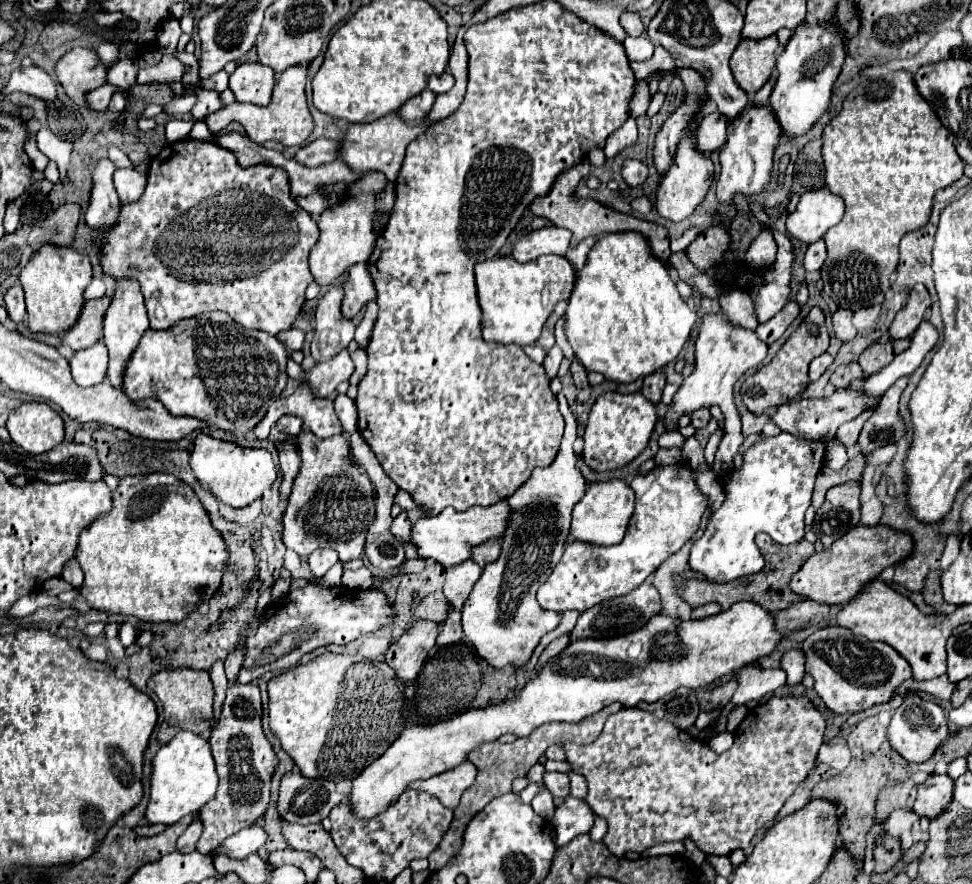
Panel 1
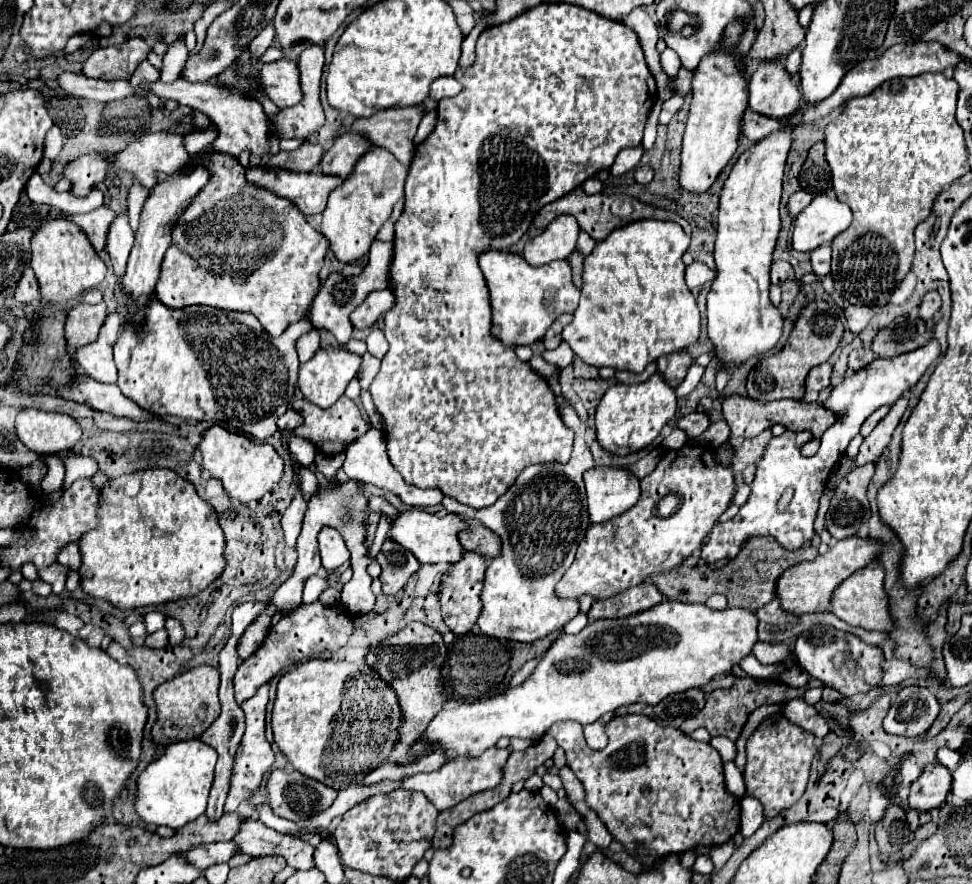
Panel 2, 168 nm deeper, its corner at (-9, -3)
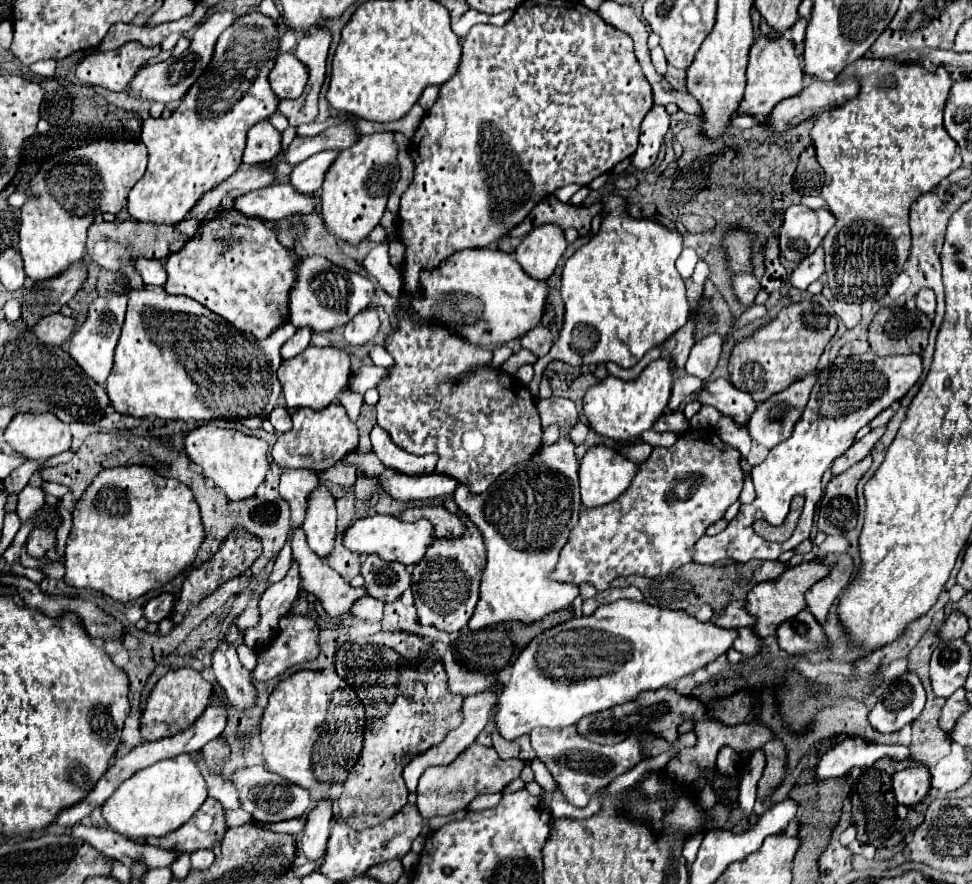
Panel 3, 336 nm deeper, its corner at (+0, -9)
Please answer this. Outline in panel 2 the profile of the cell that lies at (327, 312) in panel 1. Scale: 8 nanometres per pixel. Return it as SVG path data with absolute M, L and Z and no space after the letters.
M374 241L372 249L370 249L370 261L368 267L360 273L360 275L342 275L338 271L330 273L328 279L322 283L320 291L316 293L316 297L312 299L310 305L310 323L320 327L320 329L328 329L336 341L340 345L346 345L346 341L352 335L352 323L350 314L372 291L383 290L389 287L388 269L392 265L392 257L394 257L394 243L392 241Z

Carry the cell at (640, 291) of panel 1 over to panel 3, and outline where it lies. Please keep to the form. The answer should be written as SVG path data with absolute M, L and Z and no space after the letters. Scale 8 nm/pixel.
M609 195L605 199L605 217L597 235L589 243L579 247L565 263L561 275L561 297L565 301L563 329L551 347L551 353L535 363L537 377L541 369L551 361L563 361L573 367L617 363L623 369L633 367L649 349L667 341L677 329L681 329L691 315L689 301L685 297L685 283L675 269L675 259L683 249L683 235L671 231L649 219L629 219L621 211L625 209L623 199Z

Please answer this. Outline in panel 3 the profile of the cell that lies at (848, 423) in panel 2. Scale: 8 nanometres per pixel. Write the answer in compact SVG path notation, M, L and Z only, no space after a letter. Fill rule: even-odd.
M863 353L855 357L837 357L833 361L831 371L821 371L817 375L817 383L811 391L811 399L797 421L793 435L775 445L767 459L751 469L753 485L755 485L755 501L749 505L741 505L735 519L729 521L727 529L709 537L703 535L695 543L693 561L699 565L713 565L721 559L733 561L749 561L749 559L779 559L781 553L795 549L801 541L809 539L813 527L813 511L815 503L821 499L821 477L831 467L831 463L841 457L855 441L855 433L867 425L875 415L887 409L891 403L899 401L921 377L923 365L921 355L899 355L899 357L875 357L873 353ZM795 495L805 497L803 513L793 535L783 543L763 541L757 533L753 533L753 523L757 519L767 521L769 525L781 525L789 515L789 505Z

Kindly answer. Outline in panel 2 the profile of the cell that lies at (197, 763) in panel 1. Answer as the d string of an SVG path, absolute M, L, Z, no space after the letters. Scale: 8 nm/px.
M200 739L172 743L166 755L152 761L136 779L134 809L146 825L166 825L180 829L206 811L206 799L214 779L216 751Z

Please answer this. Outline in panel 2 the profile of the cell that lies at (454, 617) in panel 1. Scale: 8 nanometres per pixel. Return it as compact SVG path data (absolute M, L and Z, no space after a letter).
M464 551L460 561L456 561L442 575L442 581L440 581L440 613L442 613L444 623L456 635L464 635L464 633L472 631L472 627L476 625L476 619L482 611L480 593L482 593L482 585L484 585L484 571L486 571L486 557L478 555L474 551Z

